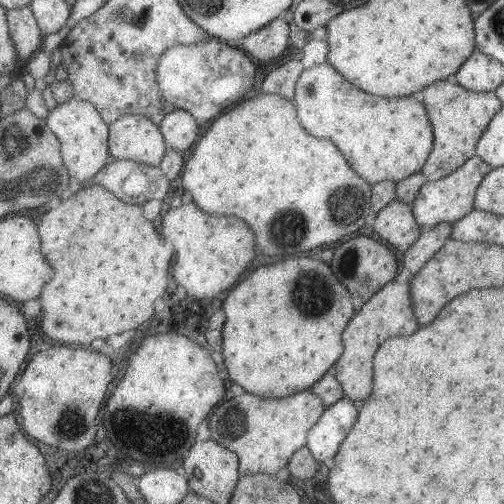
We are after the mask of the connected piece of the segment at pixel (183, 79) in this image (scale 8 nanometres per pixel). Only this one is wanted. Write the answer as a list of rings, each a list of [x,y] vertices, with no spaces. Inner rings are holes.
[[[211,37],[205,43],[198,45],[178,44],[170,48],[164,53],[159,63],[158,79],[163,96],[167,101],[175,105],[177,109],[188,110],[200,123],[204,123],[207,120],[221,117],[223,110],[239,105],[239,102],[245,98],[245,94],[251,92],[255,84],[255,76],[257,76],[255,63],[253,58],[249,58],[249,54],[245,54],[244,50],[237,50],[237,45]]]

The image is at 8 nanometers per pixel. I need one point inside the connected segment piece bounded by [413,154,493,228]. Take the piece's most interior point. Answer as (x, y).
(448, 200)

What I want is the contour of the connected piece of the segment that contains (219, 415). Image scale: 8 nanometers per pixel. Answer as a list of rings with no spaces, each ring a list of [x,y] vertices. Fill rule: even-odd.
[[[313,389],[280,399],[268,399],[245,390],[243,394],[233,396],[215,408],[215,414],[210,415],[208,420],[211,420],[213,438],[239,455],[242,475],[265,473],[275,476],[279,470],[288,468],[293,455],[300,448],[308,446],[310,430],[322,419],[326,408],[325,401]]]

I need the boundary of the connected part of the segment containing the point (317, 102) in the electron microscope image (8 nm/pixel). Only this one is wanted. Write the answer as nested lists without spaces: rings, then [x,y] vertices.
[[[328,62],[315,64],[303,71],[296,84],[294,103],[303,126],[313,136],[335,141],[351,166],[365,177],[373,187],[383,181],[396,183],[421,173],[434,151],[434,125],[431,122],[426,104],[411,97],[385,98],[365,92],[350,83],[334,66]]]

